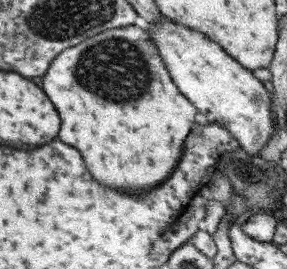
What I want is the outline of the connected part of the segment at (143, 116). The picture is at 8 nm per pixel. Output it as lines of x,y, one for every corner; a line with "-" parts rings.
136,25
105,30
104,32
91,36
91,38
86,38
86,40
80,42
77,46
62,50
61,54
54,57
48,70
43,74
41,89
52,101
61,118
60,136
58,136
58,138
60,138
62,142
66,142
66,144
70,144
70,146
74,146
74,148
80,150
80,154
84,156
84,162
86,162
90,174
92,174
98,182
102,182
102,184
106,184
106,186
112,186
112,188
118,188
118,190
132,190
132,192
150,190
150,188
158,186
162,180
166,180
166,178
172,174
172,170
176,168
176,164
178,164
178,160
180,160
182,156
186,137
189,136
196,125
194,121
196,118
194,116
196,116
197,108
174,84
168,69
165,67
164,61
162,61
162,57
160,57
158,53
158,48
154,45
154,41
152,41
150,33

